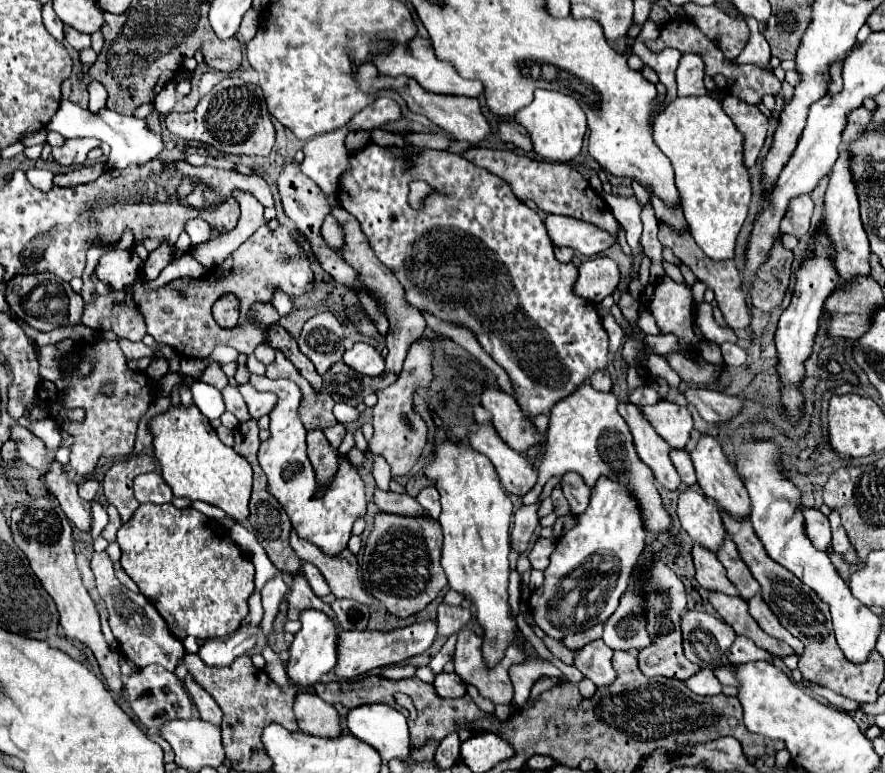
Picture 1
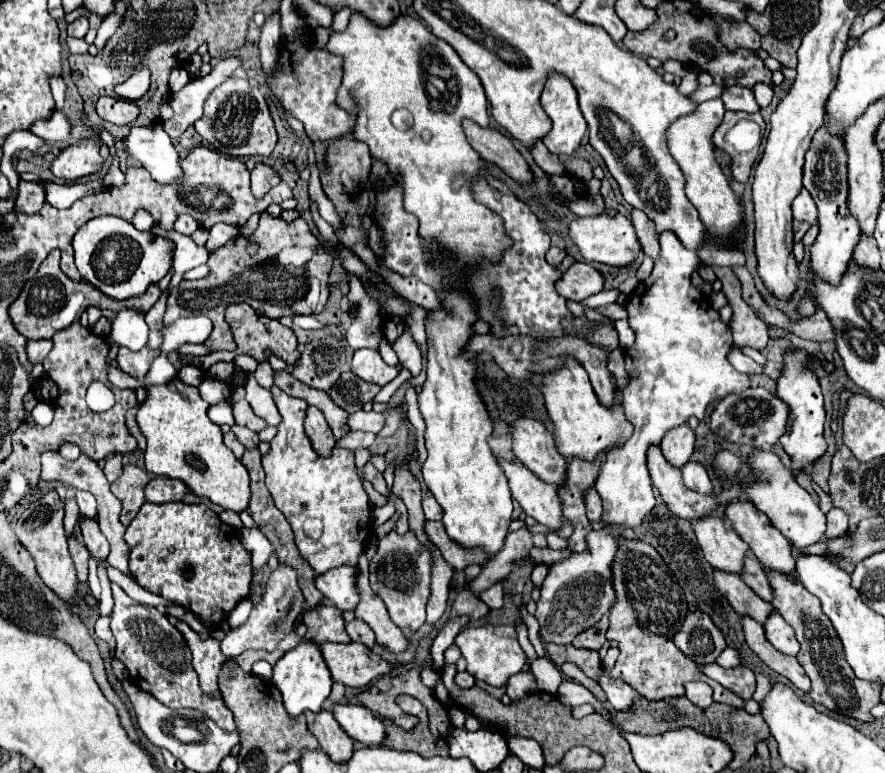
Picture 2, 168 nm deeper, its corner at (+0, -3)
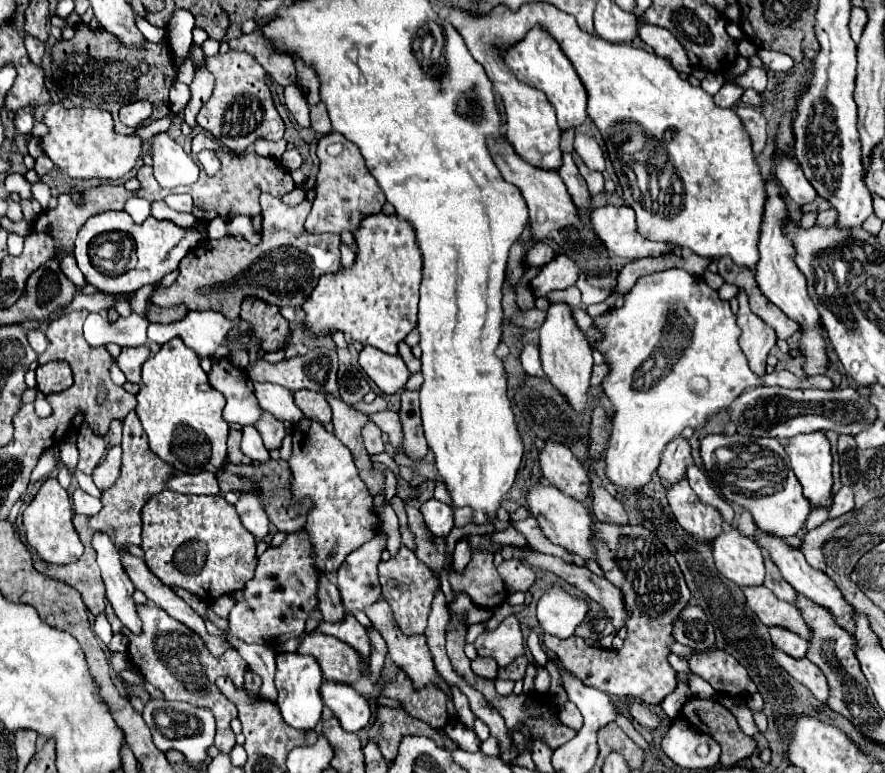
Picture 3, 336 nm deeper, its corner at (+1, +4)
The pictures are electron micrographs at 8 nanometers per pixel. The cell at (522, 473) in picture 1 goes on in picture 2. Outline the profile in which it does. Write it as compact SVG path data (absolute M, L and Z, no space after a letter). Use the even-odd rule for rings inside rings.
M499 458L499 462L509 480L511 494L521 504L523 512L549 530L557 532L565 520L557 488L553 488L553 484L541 482L531 470L517 466L515 462L507 462L503 458Z

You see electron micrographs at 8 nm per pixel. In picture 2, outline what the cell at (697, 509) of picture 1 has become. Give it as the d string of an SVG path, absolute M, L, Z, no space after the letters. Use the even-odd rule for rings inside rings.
M707 516L693 524L699 546L705 554L705 560L721 572L731 572L741 576L743 562L747 558L749 544L745 544L729 526L727 520L717 516Z

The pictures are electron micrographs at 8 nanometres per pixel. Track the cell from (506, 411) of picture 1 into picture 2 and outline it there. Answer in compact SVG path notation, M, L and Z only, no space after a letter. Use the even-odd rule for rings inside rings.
M521 418L511 426L515 456L547 484L565 484L567 460L557 452L553 434L533 418Z

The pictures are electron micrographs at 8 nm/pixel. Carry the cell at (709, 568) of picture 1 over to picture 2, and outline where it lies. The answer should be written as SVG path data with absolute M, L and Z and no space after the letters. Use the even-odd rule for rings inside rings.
M715 570L715 584L741 616L749 616L759 624L765 624L765 620L775 612L775 608L761 600L739 576L729 576L727 572L723 574Z

